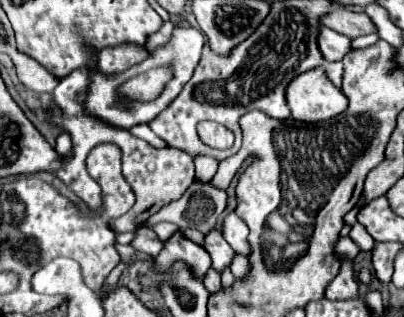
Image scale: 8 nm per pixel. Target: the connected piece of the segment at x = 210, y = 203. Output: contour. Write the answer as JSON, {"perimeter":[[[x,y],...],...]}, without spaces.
{"perimeter":[[[195,181],[179,201],[165,205],[149,217],[147,227],[153,227],[159,221],[175,223],[179,229],[193,227],[201,233],[209,233],[217,227],[217,219],[227,205],[227,193],[209,185]]]}

